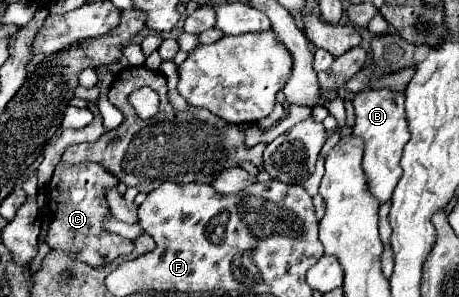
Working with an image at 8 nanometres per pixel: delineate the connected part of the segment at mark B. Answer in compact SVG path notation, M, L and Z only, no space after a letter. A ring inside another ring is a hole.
M363 90L353 100L355 106L355 126L353 136L363 140L363 170L367 178L367 190L371 190L373 198L379 200L379 204L385 204L391 200L391 194L403 174L401 170L401 152L403 146L409 140L407 130L407 118L405 118L405 94L403 92L391 92L391 90Z

